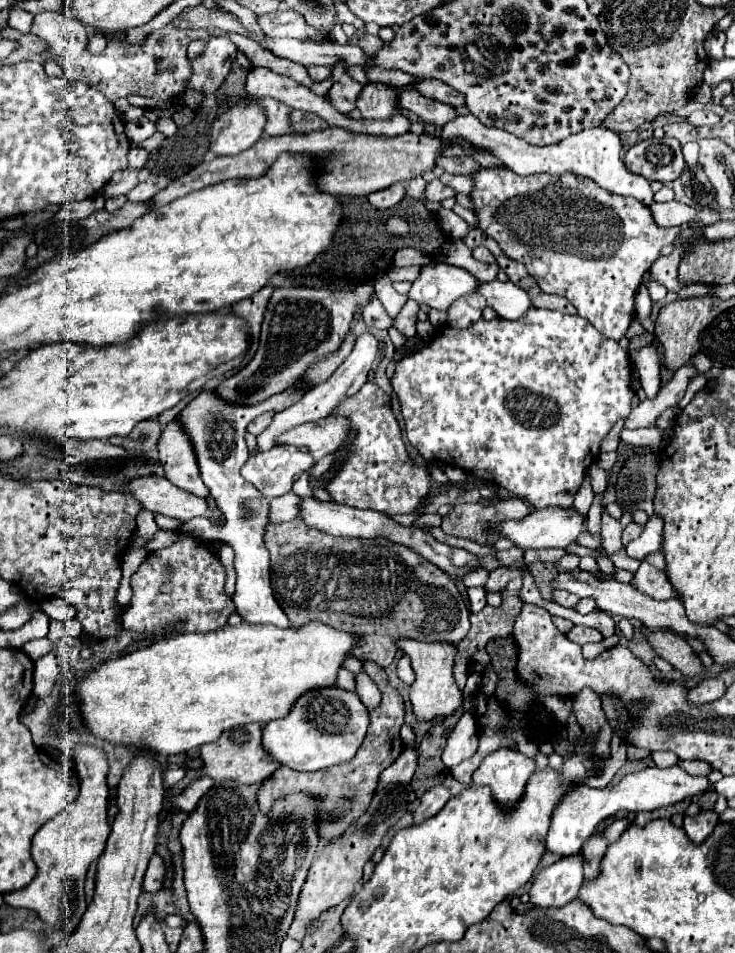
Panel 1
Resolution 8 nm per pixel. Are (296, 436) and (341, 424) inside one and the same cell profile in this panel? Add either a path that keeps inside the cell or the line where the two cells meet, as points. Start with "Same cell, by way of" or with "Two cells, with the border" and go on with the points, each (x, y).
Same cell, by way of (318, 436)

